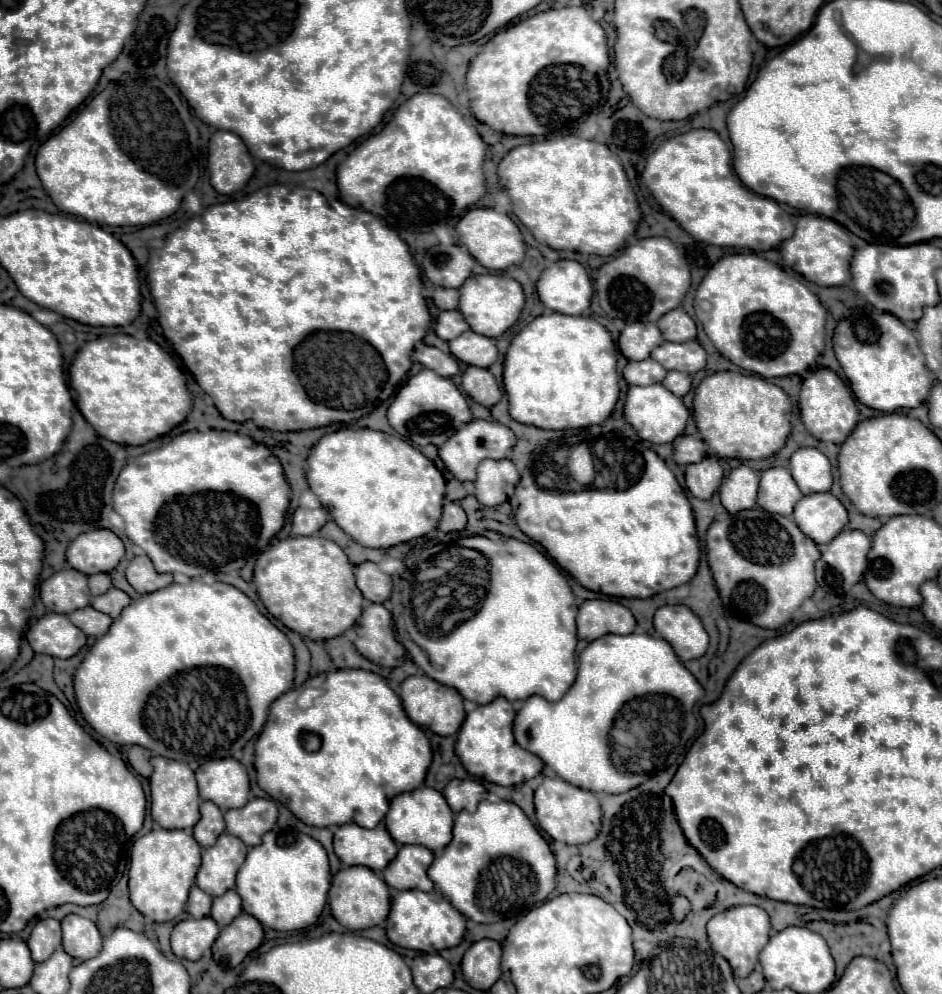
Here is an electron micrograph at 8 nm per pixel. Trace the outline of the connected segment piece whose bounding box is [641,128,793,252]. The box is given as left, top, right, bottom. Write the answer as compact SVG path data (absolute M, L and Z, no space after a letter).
M705 128L689 130L685 134L667 138L647 158L641 180L651 190L655 200L663 206L663 210L669 212L675 218L675 222L699 242L713 244L713 246L749 248L753 252L763 252L763 250L777 248L783 240L793 236L791 216L775 200L759 196L741 184L739 176L731 168L731 152L715 130L705 130Z

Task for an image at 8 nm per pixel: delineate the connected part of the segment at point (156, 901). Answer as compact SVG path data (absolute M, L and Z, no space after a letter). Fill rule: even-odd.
M155 828L135 840L129 866L129 892L133 906L153 922L169 922L183 912L197 868L201 866L201 846L189 830Z

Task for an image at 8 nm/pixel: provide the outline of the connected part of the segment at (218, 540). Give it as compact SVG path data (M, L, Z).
M207 430L183 432L167 446L133 458L115 482L113 504L125 520L127 538L145 550L157 572L181 572L197 578L205 572L237 572L251 556L261 554L285 524L289 492L283 466L265 444L237 432Z

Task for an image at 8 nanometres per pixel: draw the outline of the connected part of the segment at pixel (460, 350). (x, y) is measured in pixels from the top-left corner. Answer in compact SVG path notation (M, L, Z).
M467 330L461 336L453 338L449 342L449 348L457 360L463 360L471 366L489 368L493 362L497 362L497 346L493 344L493 340L473 330Z

